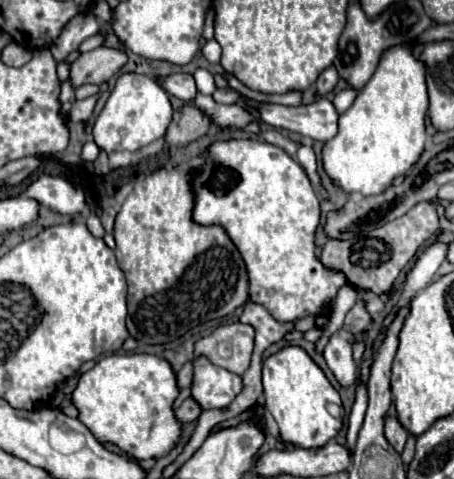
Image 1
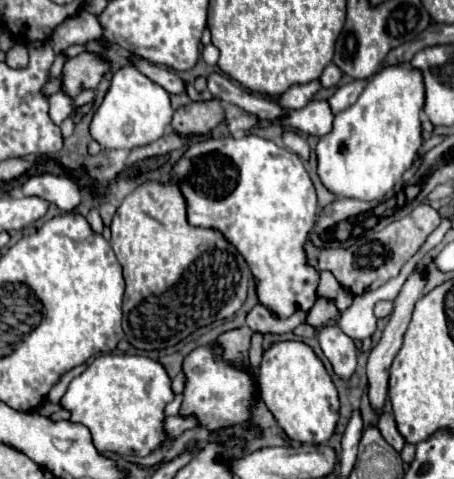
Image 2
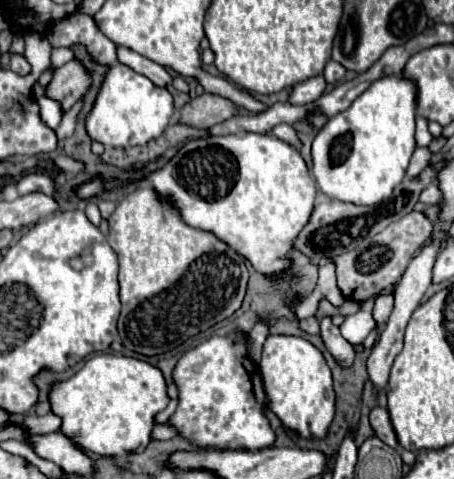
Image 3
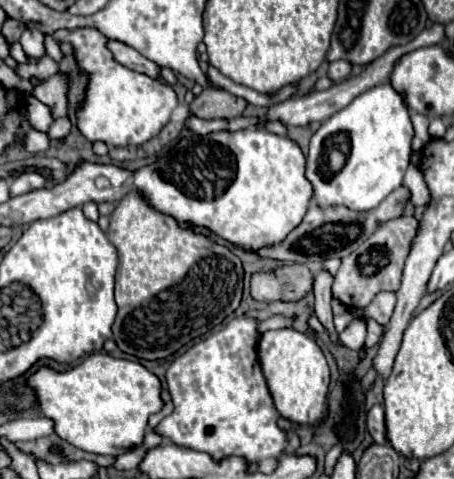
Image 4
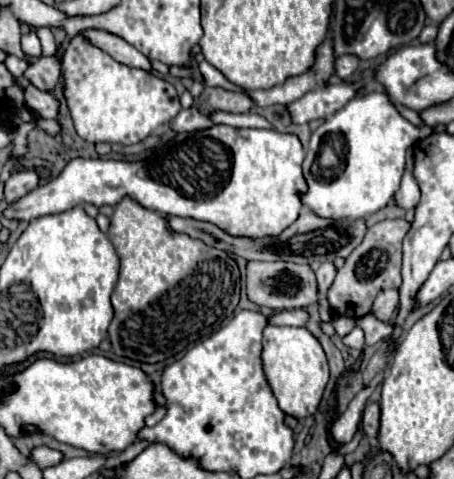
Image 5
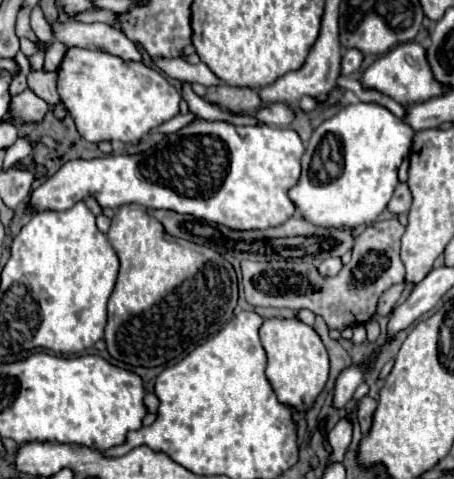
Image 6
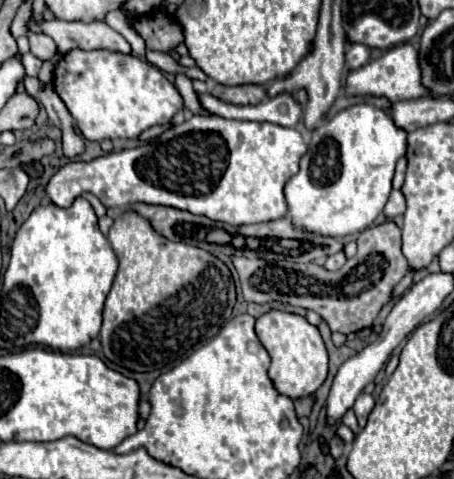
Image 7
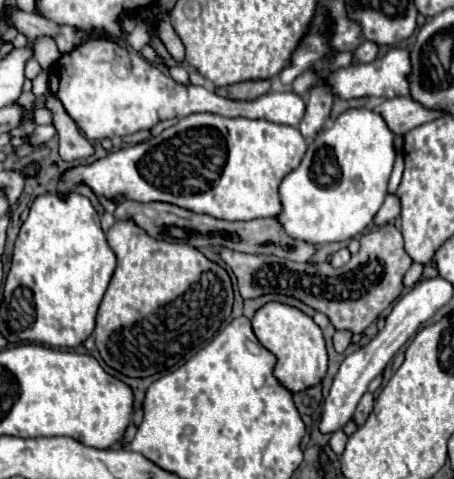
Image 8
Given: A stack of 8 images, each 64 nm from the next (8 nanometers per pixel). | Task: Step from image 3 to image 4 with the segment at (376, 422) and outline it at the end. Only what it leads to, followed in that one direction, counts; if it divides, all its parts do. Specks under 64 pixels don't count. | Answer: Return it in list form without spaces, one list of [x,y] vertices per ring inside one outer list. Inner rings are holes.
[[[372,406],[366,418],[366,426],[370,436],[374,438],[376,444],[388,444],[388,436],[386,436],[386,416],[384,416],[384,408],[382,406]]]

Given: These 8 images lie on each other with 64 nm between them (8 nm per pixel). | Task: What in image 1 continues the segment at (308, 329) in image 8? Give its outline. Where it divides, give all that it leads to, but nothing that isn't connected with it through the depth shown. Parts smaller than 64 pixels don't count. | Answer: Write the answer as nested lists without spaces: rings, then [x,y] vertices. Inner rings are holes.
[[[288,346],[262,364],[262,384],[266,394],[266,410],[274,416],[280,438],[304,450],[322,448],[328,440],[336,438],[342,428],[342,420],[332,418],[326,410],[330,402],[342,404],[338,392],[328,382],[324,372],[312,362],[312,358],[298,346]]]

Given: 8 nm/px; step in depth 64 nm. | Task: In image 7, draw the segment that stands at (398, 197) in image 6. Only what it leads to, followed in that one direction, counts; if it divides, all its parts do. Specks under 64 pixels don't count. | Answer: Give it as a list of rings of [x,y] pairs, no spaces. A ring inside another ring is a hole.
[[[392,190],[392,196],[384,208],[384,214],[388,220],[392,220],[394,216],[398,214],[404,214],[406,212],[406,198],[402,194],[402,190]]]

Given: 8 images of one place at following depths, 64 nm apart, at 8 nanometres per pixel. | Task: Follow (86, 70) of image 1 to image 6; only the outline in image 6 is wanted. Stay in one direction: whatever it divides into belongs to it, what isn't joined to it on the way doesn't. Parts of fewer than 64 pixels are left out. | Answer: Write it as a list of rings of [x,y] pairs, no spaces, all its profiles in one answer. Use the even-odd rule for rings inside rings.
[[[26,88],[22,94],[18,94],[10,108],[14,110],[14,114],[18,116],[18,122],[40,122],[44,118],[44,114],[50,110],[50,106],[46,104],[46,100],[42,100],[40,96],[36,96],[30,88]]]

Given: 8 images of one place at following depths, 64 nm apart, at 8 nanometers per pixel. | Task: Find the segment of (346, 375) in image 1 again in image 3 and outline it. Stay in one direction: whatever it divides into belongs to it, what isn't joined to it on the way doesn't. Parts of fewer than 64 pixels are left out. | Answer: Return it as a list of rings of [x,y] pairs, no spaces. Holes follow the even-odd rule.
[[[324,318],[320,322],[320,336],[326,346],[326,350],[334,356],[334,360],[342,368],[350,368],[354,364],[354,346],[340,334],[340,328],[330,322],[330,318]]]

